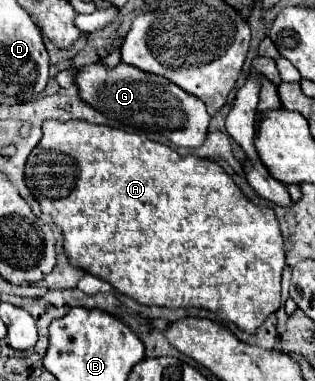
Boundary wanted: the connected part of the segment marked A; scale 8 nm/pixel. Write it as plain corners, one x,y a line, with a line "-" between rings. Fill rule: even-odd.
45,120
43,122
43,138
39,146
33,150
33,154
27,160
25,166
25,182
33,196
39,200
41,210
53,218
53,222
63,230
65,236
65,250
69,254
69,260
73,266
107,280
113,288
117,288
121,294
133,298
139,304
145,306
167,306
167,308
207,308
211,312
217,312
223,320
229,320
237,324
241,330
255,334
269,314
279,310
281,304
281,272
285,268
285,248
283,248
283,236
279,230
279,222
271,208
257,206
251,200
245,198
245,194
239,190
239,186
229,178
229,174
211,160
201,160
197,156
179,156
175,150
171,150
165,144
159,144
146,136
138,133
123,132
117,128
97,126
89,124
85,120

